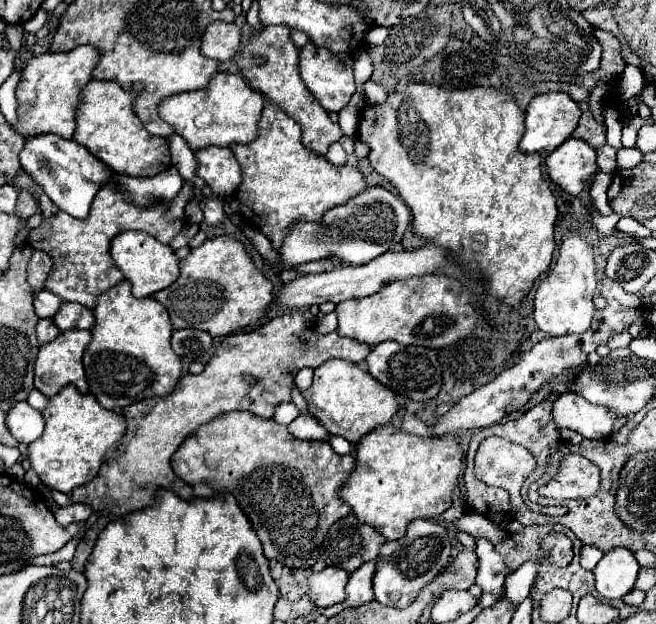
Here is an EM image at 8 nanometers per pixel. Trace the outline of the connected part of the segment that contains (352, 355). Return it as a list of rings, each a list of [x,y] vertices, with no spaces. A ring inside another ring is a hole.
[[[299,311],[284,313],[254,331],[232,333],[224,337],[224,341],[214,349],[202,373],[186,373],[180,377],[174,393],[166,397],[144,399],[122,409],[122,417],[126,419],[126,433],[120,447],[112,455],[110,465],[104,461],[100,475],[96,475],[90,483],[70,491],[70,499],[72,503],[88,503],[94,511],[106,509],[114,515],[126,515],[130,511],[148,507],[154,501],[158,487],[170,489],[176,495],[190,499],[192,489],[188,483],[174,475],[170,457],[192,431],[216,415],[228,411],[250,411],[270,419],[278,403],[290,401],[294,377],[302,367],[314,369],[328,359],[360,363],[368,353],[370,345],[356,339],[340,337],[338,333],[316,335],[314,329],[304,323],[304,317]],[[244,373],[254,375],[258,383],[246,383],[242,379]]]

